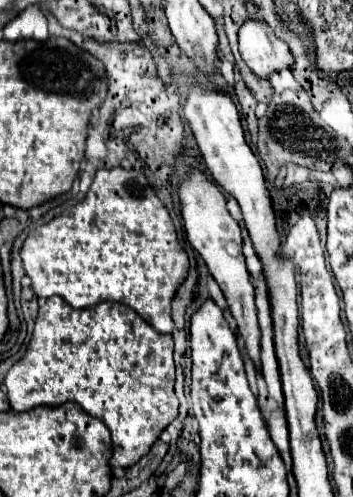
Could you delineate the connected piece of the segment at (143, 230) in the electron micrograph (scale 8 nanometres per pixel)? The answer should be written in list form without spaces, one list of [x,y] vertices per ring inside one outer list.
[[[100,168],[84,200],[30,232],[20,256],[40,298],[60,296],[72,308],[114,300],[134,308],[156,332],[174,330],[170,302],[186,278],[188,254],[178,242],[168,210],[142,172]]]

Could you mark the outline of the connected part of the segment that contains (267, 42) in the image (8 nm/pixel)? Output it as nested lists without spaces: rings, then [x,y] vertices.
[[[246,20],[238,30],[240,54],[248,68],[260,78],[268,78],[280,68],[292,68],[294,58],[284,40],[264,20]]]

